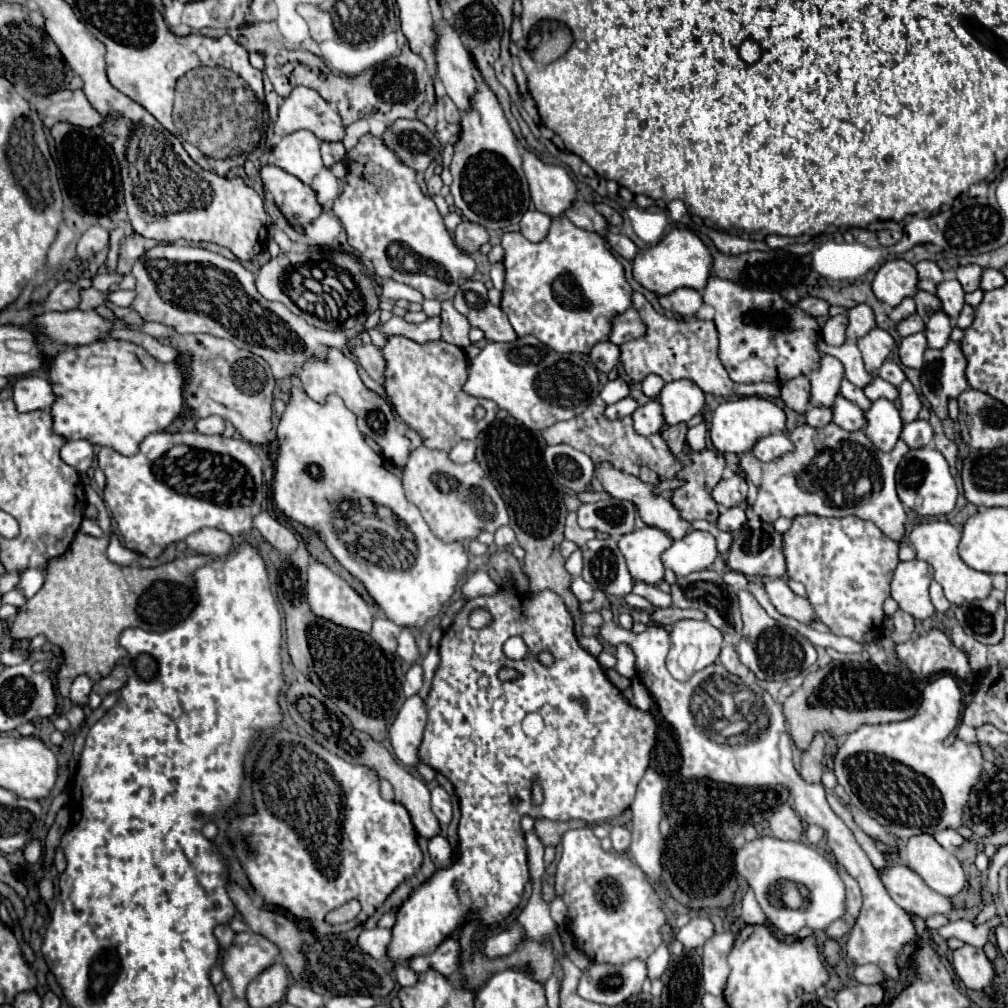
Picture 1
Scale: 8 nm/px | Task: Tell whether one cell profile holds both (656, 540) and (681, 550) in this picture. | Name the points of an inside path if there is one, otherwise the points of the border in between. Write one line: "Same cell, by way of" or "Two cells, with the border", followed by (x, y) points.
Two cells, with the border (665, 570), (664, 564), (661, 560), (661, 556), (672, 546), (673, 540)

